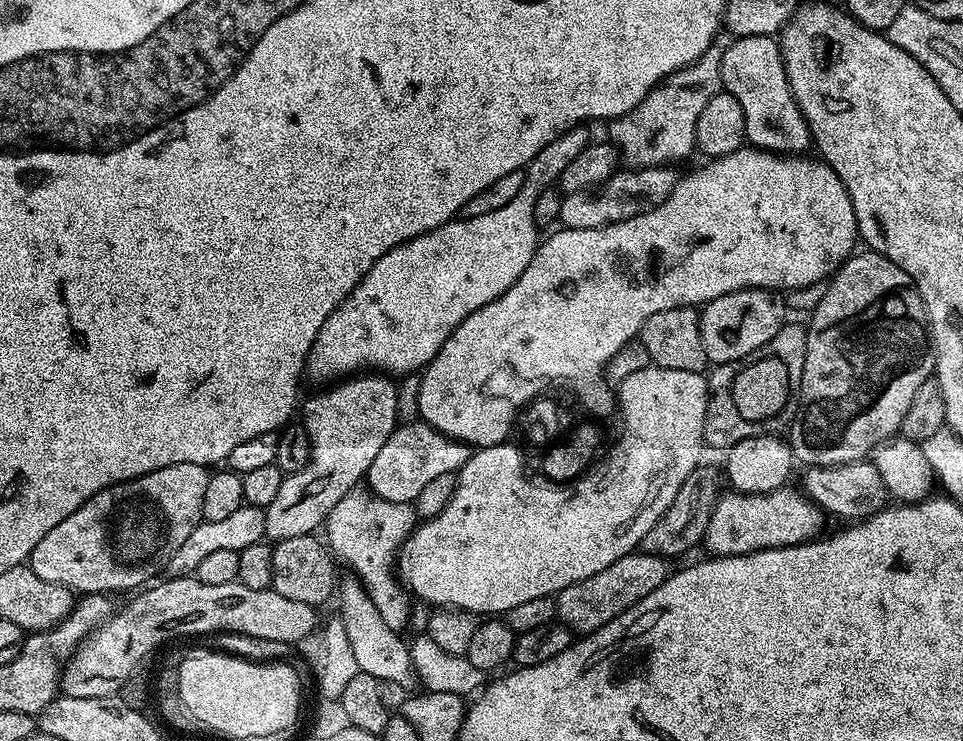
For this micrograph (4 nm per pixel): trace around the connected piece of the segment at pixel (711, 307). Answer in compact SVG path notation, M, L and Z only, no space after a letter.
M743 288L730 294L722 294L722 298L714 298L709 304L699 309L700 329L702 330L702 347L706 350L709 365L729 364L735 360L746 358L746 354L754 354L758 346L766 346L774 334L786 323L785 297L771 288Z

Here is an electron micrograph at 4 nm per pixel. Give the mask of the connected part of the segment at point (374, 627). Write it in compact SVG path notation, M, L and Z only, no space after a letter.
M354 578L349 580L346 583L343 581L340 586L338 616L343 622L347 640L354 652L357 669L374 676L381 683L392 682L404 688L410 687L418 677L414 671L409 643L402 640L401 633L387 625L364 585Z

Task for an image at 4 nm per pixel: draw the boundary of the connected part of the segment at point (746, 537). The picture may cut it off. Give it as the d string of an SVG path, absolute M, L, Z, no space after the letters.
M785 486L766 494L746 494L725 491L716 502L716 509L710 518L703 543L713 557L741 556L751 552L761 552L767 548L785 548L804 544L817 539L824 528L826 513L808 499L803 491Z

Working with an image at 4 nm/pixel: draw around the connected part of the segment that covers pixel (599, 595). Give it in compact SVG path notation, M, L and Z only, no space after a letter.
M643 550L626 554L606 570L594 574L594 578L574 582L556 593L556 620L576 634L596 632L638 602L642 602L646 594L654 594L654 590L658 590L658 586L662 586L662 582L670 575L668 564L669 561L665 557L655 556Z

